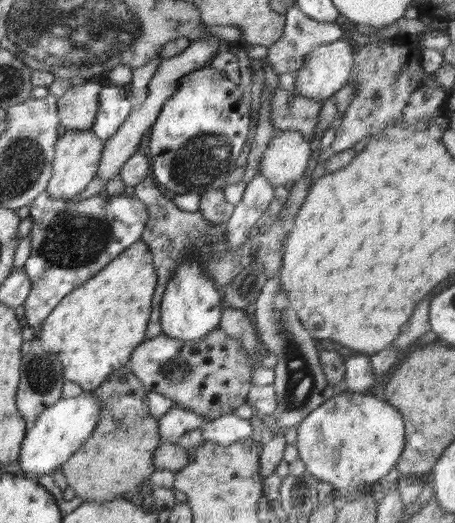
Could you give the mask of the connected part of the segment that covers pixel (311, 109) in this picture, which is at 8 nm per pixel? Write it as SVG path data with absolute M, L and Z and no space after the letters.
M278 84L272 94L270 120L275 129L294 130L303 133L310 142L316 137L318 116L322 101L296 96Z

